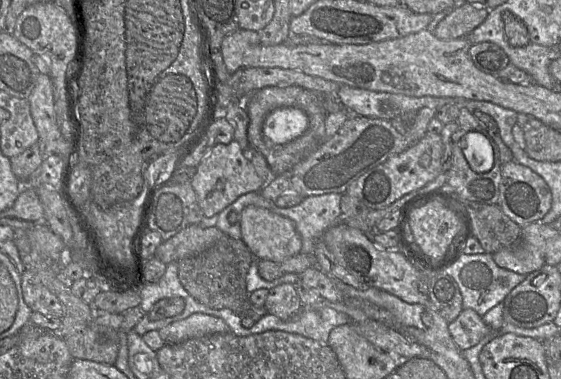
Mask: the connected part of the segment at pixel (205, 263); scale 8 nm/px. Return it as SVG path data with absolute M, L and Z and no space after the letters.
M224 236L204 252L169 264L178 275L183 290L212 309L232 310L240 316L243 326L250 328L268 314L265 307L257 307L250 301L250 293L260 288L270 290L284 283L294 285L300 276L289 273L272 281L265 280L259 274L258 260L242 239Z

